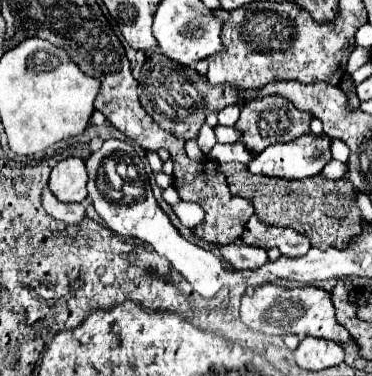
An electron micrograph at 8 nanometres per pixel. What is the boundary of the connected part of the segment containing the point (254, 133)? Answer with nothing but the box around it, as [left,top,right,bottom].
[235,95,311,153]

